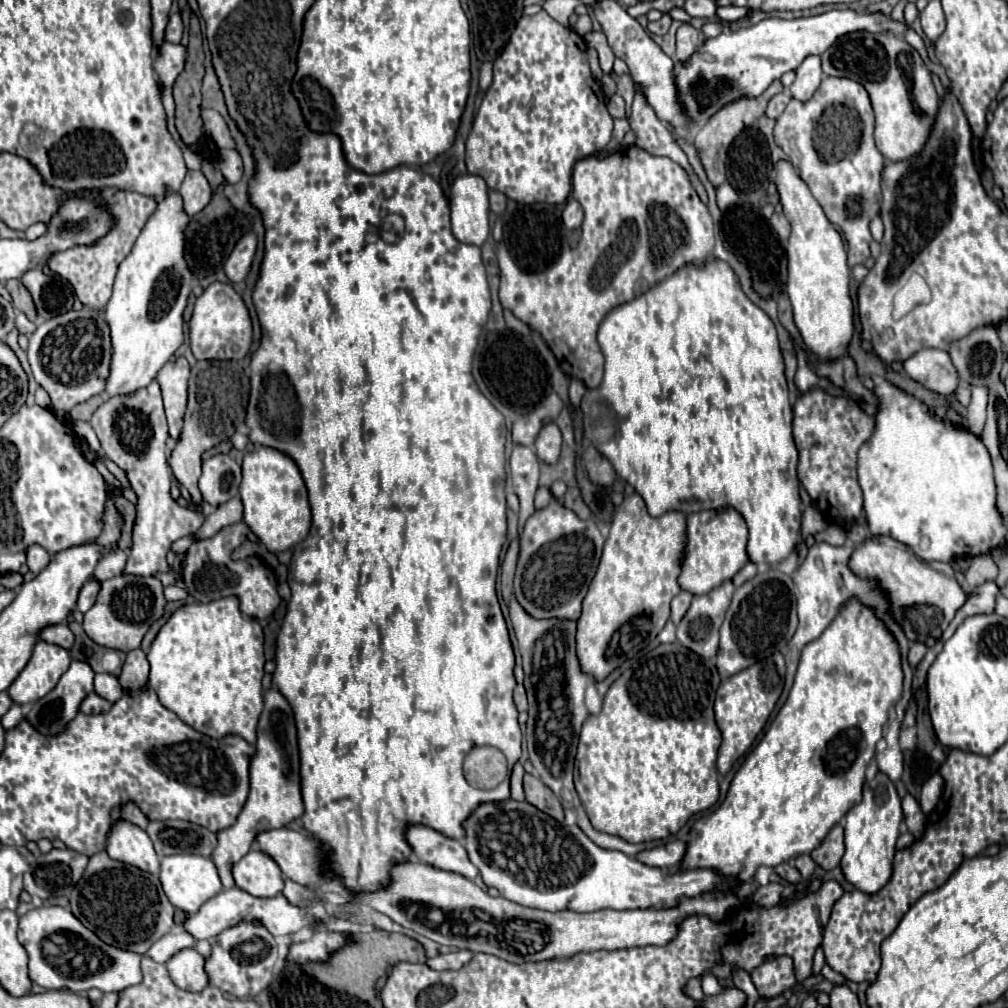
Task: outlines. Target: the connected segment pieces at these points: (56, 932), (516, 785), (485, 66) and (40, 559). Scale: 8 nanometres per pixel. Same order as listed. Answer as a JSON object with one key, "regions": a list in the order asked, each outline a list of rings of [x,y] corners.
{"regions":[[[[62,907],[32,909],[24,917],[20,917],[18,941],[26,947],[30,955],[30,979],[44,989],[70,989],[80,993],[98,987],[104,993],[108,993],[122,991],[142,981],[142,957],[138,953],[116,949],[112,945],[102,943],[90,929],[86,929],[72,915],[72,911],[66,911]]],[[[518,761],[512,769],[512,777],[510,777],[510,793],[512,793],[512,799],[516,801],[522,801],[524,799],[524,789],[522,789],[522,775],[524,775],[524,769],[522,769],[522,763]]],[[[486,61],[480,67],[480,89],[486,91],[490,87],[490,83],[492,83],[492,63]]],[[[30,545],[26,551],[26,557],[28,557],[28,569],[32,573],[42,571],[42,567],[46,567],[46,563],[50,563],[50,553],[40,545]]]]}

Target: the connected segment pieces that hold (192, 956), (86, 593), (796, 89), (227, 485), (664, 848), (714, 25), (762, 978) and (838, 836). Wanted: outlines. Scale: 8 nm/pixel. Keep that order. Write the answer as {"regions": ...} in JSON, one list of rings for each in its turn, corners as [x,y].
{"regions":[[[[182,949],[168,963],[170,979],[184,991],[202,991],[210,985],[204,969],[204,957],[196,949]]],[[[88,579],[84,583],[84,587],[82,587],[80,595],[78,595],[78,603],[76,603],[76,607],[78,607],[80,613],[86,613],[94,605],[96,595],[98,595],[98,589],[100,589],[100,585],[98,585],[96,579]]],[[[810,55],[796,69],[796,81],[790,85],[790,93],[798,101],[808,101],[810,95],[814,95],[814,91],[820,87],[820,81],[822,81],[820,57]]],[[[214,455],[202,463],[200,493],[204,501],[218,507],[238,495],[242,481],[240,465],[228,455]]],[[[676,839],[676,841],[670,841],[670,843],[664,843],[664,845],[658,845],[658,847],[640,851],[640,853],[636,855],[636,859],[638,859],[640,863],[646,863],[648,867],[672,869],[672,867],[676,867],[676,865],[682,861],[684,851],[686,851],[686,843]]],[[[708,21],[708,23],[702,25],[702,41],[720,35],[720,33],[724,33],[726,29],[730,29],[730,27],[728,27],[728,25],[722,25],[722,23],[718,23],[718,21]]],[[[778,957],[772,961],[764,961],[750,973],[750,977],[760,997],[776,997],[784,993],[786,989],[792,989],[796,983],[794,965],[790,957]]],[[[842,825],[832,827],[832,831],[826,835],[822,845],[810,853],[810,857],[824,869],[830,871],[838,867],[840,859],[844,855],[844,829]]]]}

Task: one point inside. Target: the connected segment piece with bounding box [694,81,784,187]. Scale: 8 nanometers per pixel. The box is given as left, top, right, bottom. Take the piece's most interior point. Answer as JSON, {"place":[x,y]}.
{"place":[712,142]}

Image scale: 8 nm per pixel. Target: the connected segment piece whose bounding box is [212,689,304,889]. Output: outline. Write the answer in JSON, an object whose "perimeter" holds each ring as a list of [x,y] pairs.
{"perimeter":[[[270,689],[264,693],[264,711],[258,721],[256,753],[250,761],[248,801],[240,811],[236,823],[218,833],[218,847],[212,853],[212,861],[218,869],[224,889],[230,889],[234,885],[232,865],[250,851],[250,847],[256,843],[256,837],[262,831],[286,827],[302,813],[304,813],[304,805],[300,793],[300,757],[298,757],[298,737],[296,737],[292,707],[282,697],[280,691]]]}

